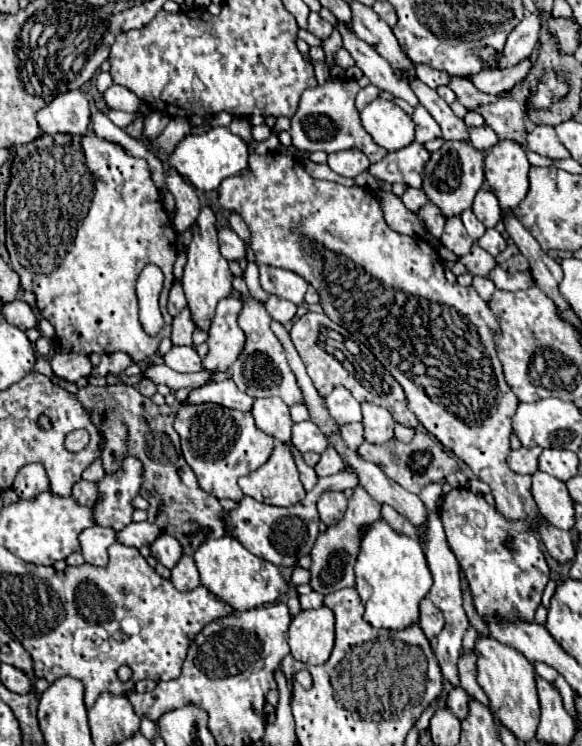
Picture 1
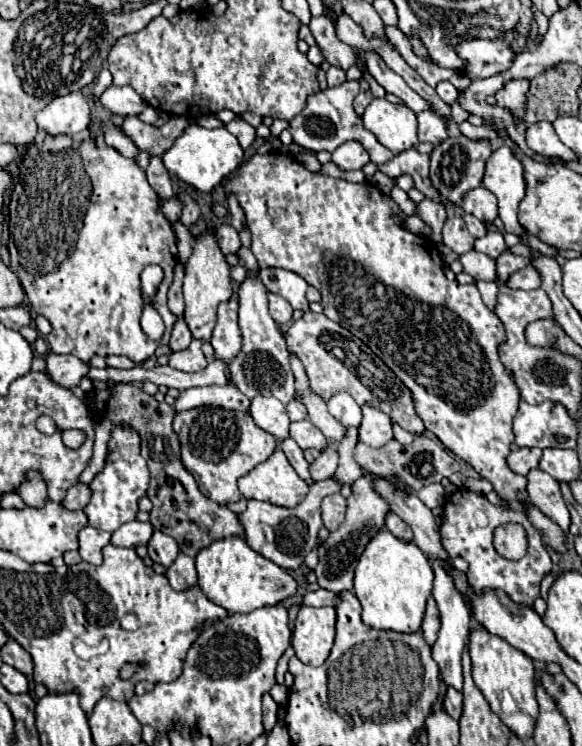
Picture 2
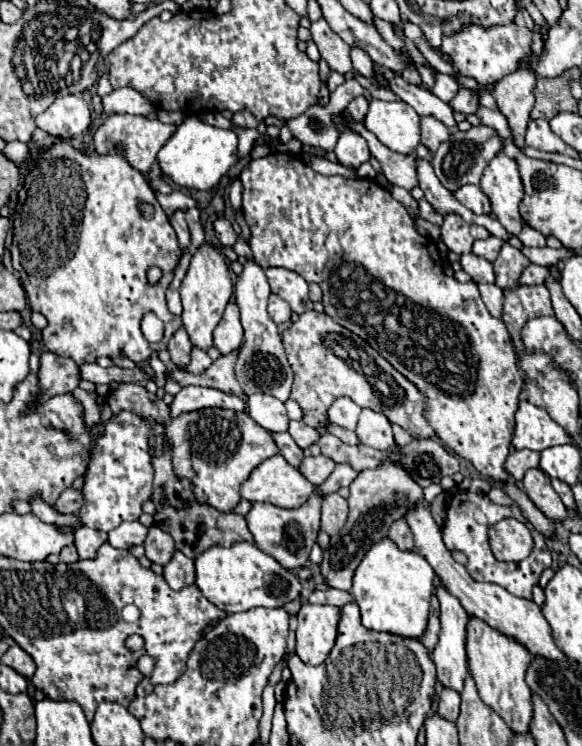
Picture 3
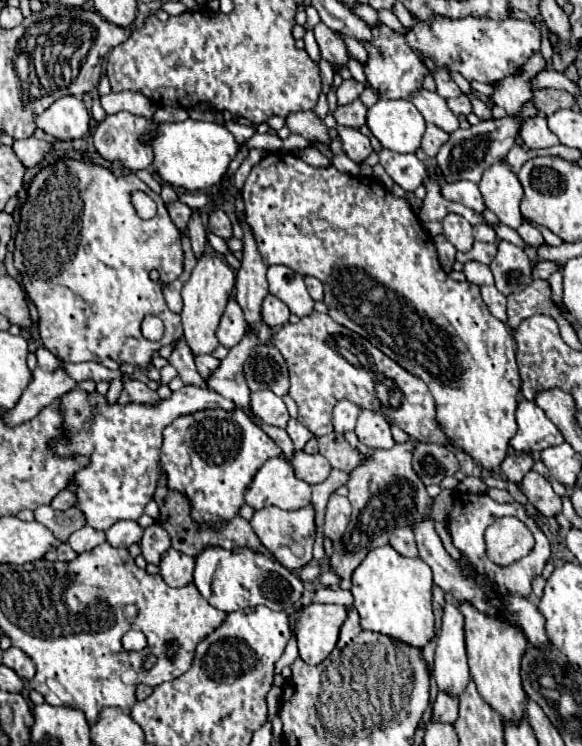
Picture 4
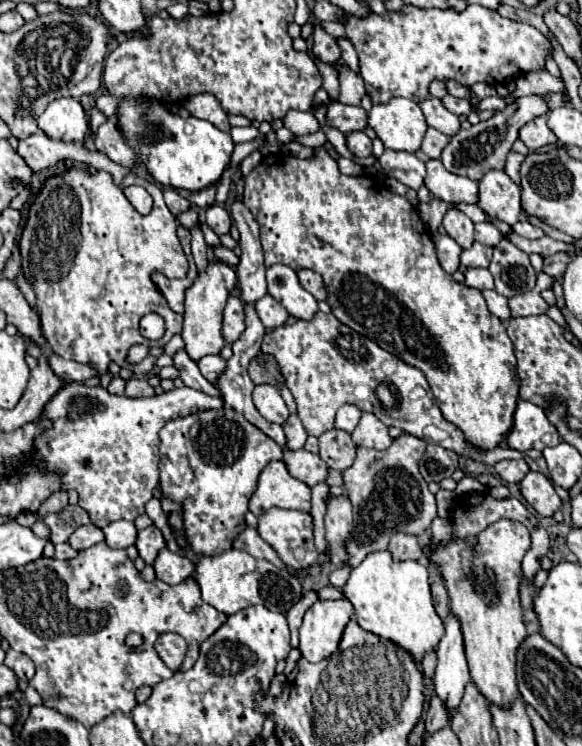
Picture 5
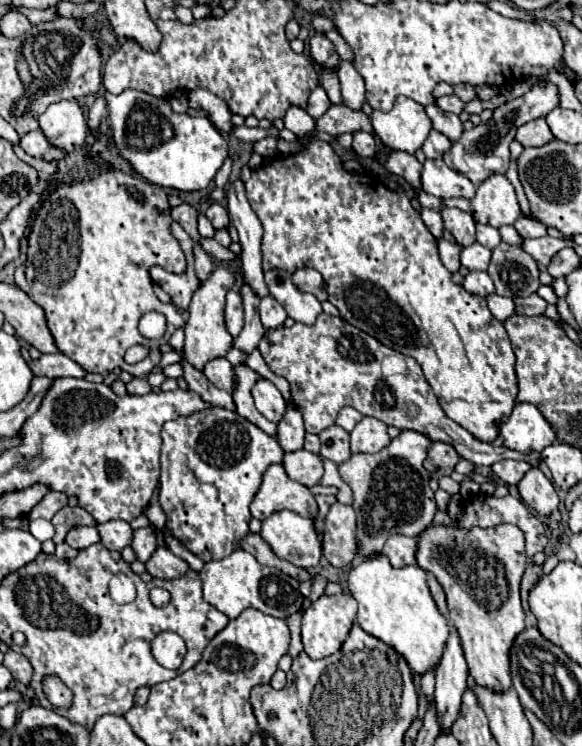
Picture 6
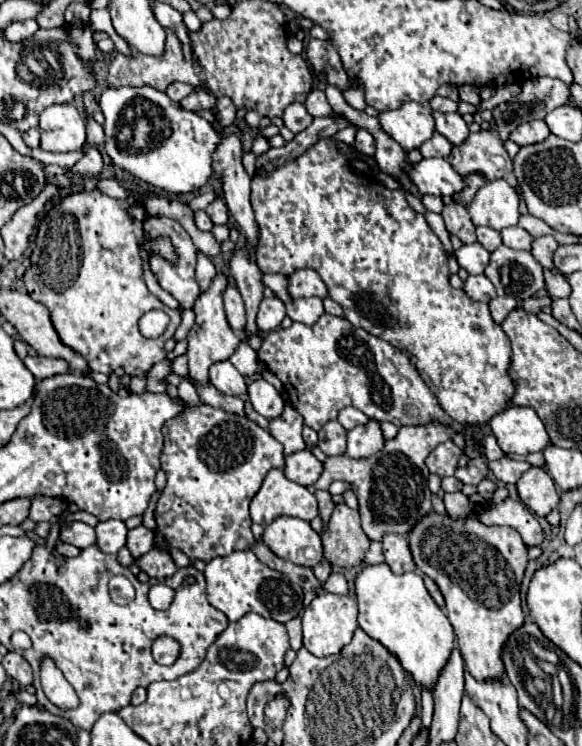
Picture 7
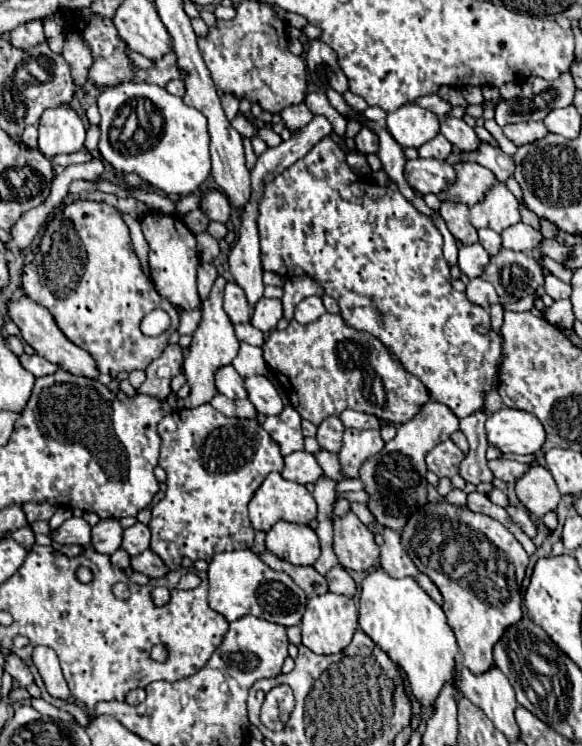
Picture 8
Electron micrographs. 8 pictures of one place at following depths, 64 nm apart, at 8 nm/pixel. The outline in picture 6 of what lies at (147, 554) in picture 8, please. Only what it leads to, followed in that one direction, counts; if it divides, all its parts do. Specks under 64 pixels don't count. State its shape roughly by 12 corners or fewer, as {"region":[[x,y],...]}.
{"region":[[158,548],[146,562],[154,578],[172,580],[188,564],[166,548]]}

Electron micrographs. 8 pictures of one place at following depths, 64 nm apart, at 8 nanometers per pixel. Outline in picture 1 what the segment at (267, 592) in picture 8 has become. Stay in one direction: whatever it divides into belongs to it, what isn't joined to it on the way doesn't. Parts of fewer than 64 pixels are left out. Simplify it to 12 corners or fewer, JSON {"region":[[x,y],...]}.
{"region":[[230,534],[204,542],[200,584],[238,612],[290,590]]}

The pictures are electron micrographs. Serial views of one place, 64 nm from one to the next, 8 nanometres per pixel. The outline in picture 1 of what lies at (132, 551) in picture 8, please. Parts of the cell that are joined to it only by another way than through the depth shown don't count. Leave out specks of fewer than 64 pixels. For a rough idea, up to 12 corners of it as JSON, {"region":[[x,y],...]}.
{"region":[[160,534],[152,544],[152,556],[172,568],[182,548],[174,536]]}

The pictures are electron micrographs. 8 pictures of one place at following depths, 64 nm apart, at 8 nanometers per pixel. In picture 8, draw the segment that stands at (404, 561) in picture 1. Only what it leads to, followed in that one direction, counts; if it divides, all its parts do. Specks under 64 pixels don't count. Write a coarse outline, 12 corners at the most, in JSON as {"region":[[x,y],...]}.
{"region":[[374,568],[360,628],[434,706],[458,644],[414,578]]}

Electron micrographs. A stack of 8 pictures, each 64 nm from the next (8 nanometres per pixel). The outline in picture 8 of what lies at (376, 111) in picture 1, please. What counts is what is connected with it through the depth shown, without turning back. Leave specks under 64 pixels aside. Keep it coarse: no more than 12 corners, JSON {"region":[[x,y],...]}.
{"region":[[416,104],[388,114],[400,146],[420,148],[440,132],[440,120]]}

